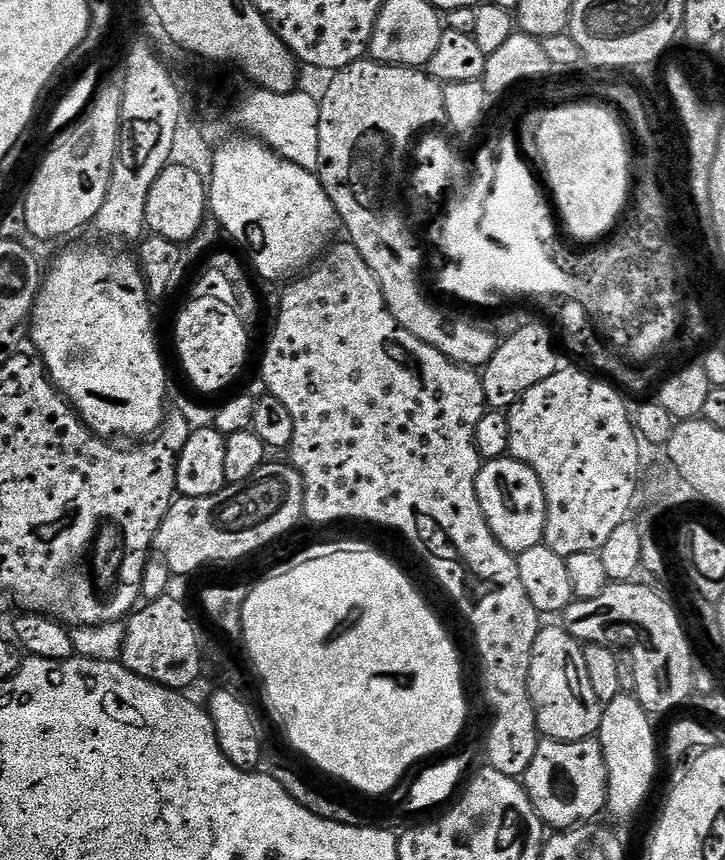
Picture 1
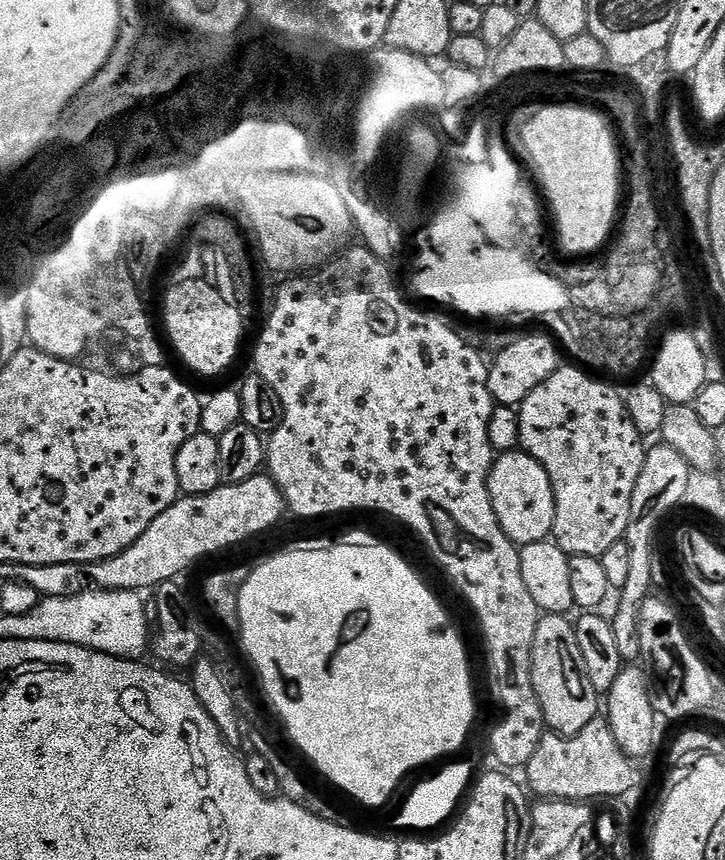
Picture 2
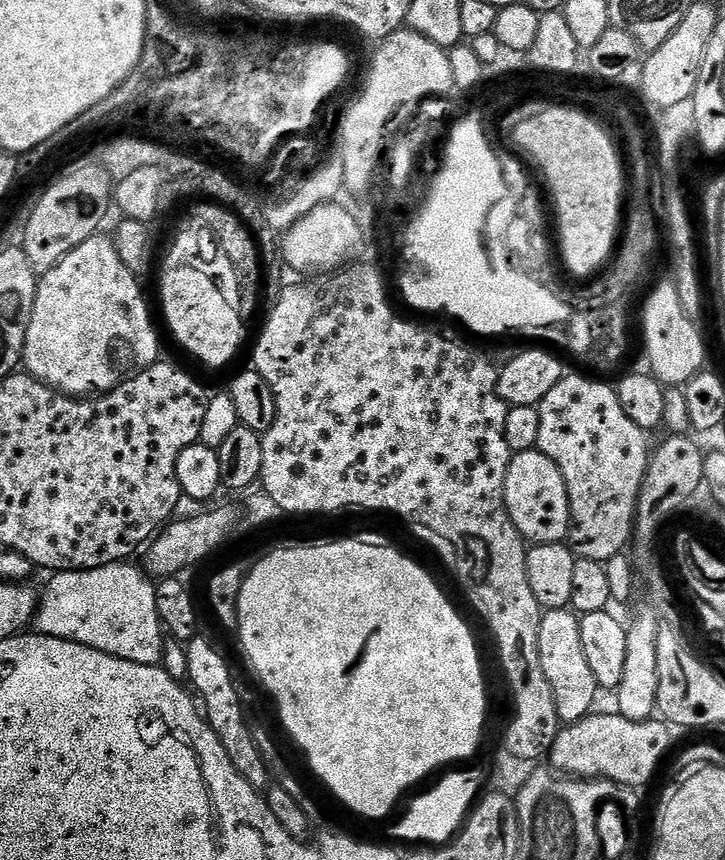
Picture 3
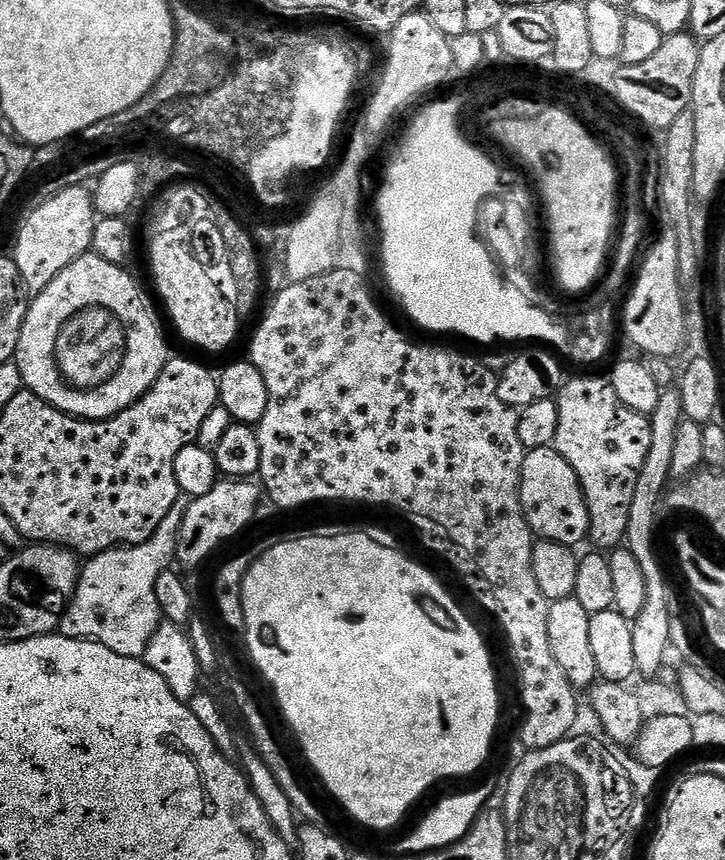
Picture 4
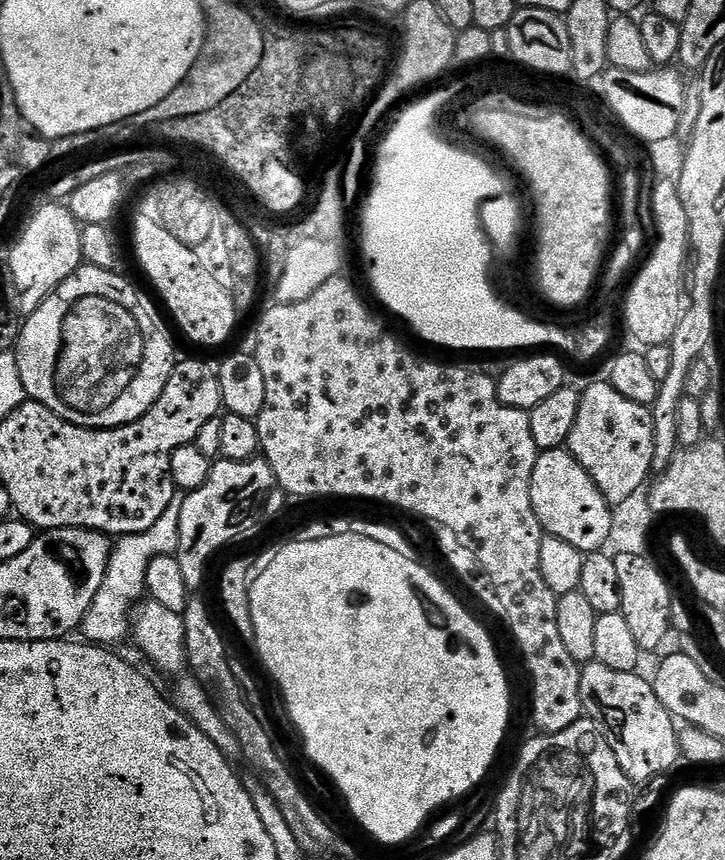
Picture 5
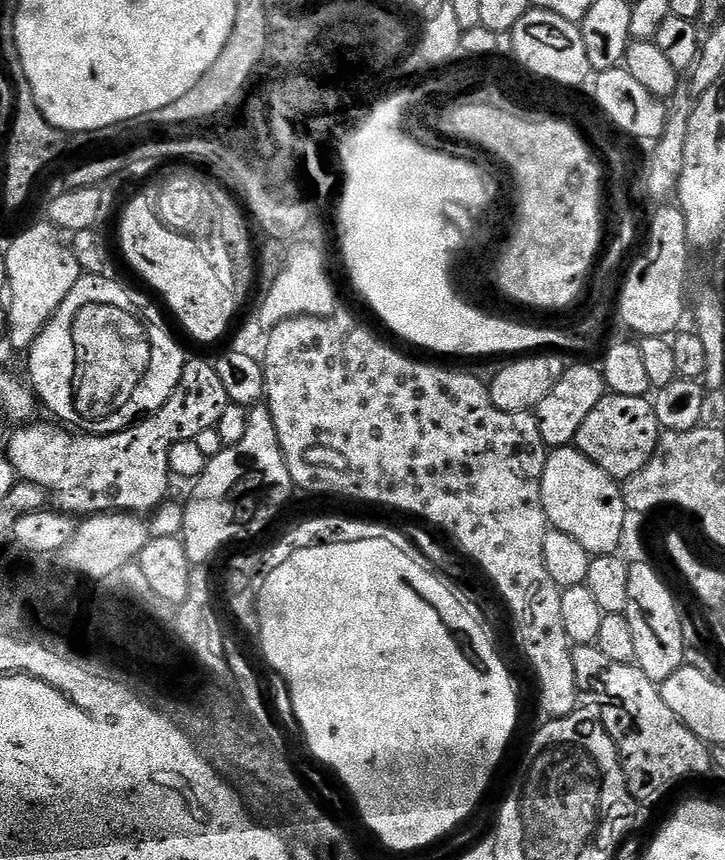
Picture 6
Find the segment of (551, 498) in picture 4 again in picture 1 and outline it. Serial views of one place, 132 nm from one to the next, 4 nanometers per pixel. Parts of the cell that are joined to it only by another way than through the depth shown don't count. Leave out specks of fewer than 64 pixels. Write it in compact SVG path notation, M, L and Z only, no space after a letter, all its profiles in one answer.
M506 455L501 460L489 460L481 463L480 473L476 479L478 490L478 506L482 506L482 514L498 542L507 552L519 554L522 550L530 550L530 546L538 546L544 542L546 526L546 494L542 494L542 482L530 466L513 460Z

